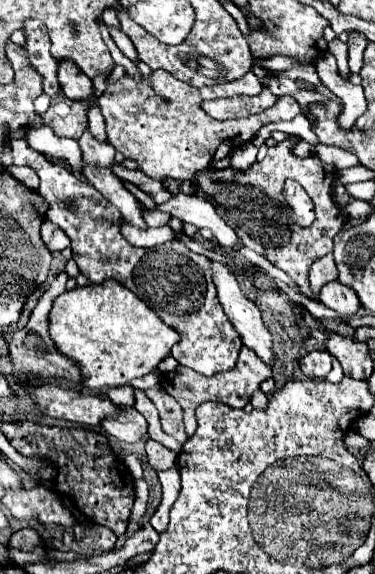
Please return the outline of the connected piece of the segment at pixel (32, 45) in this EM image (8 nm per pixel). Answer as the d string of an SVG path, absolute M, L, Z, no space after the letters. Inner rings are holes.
M28 19L22 31L26 37L26 43L22 45L22 49L26 49L26 57L30 59L30 65L42 75L42 91L48 97L60 95L58 77L56 77L58 61L50 55L50 41L48 41L46 27L42 27L38 19Z

